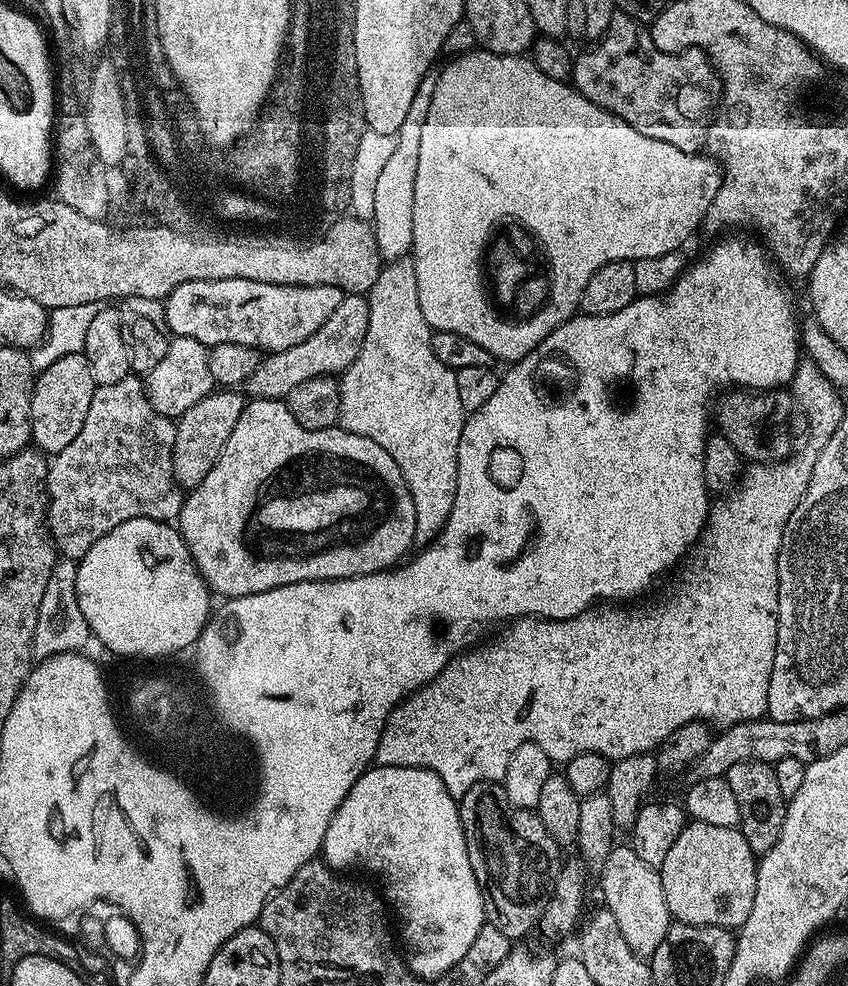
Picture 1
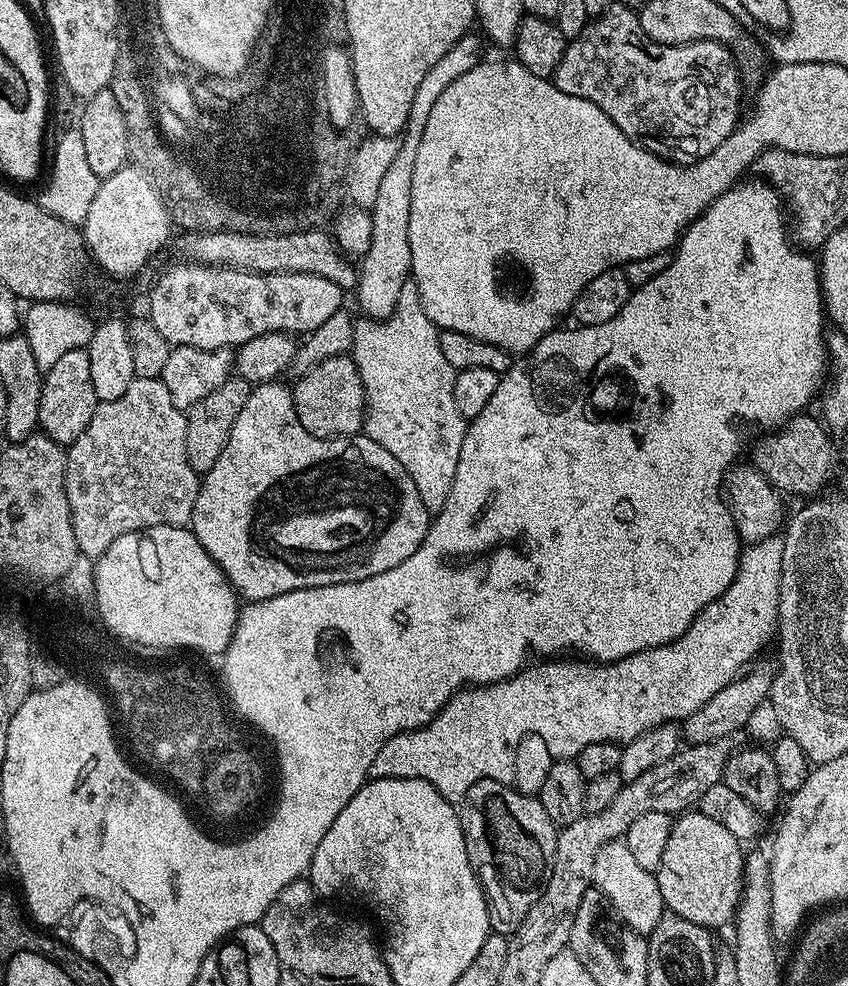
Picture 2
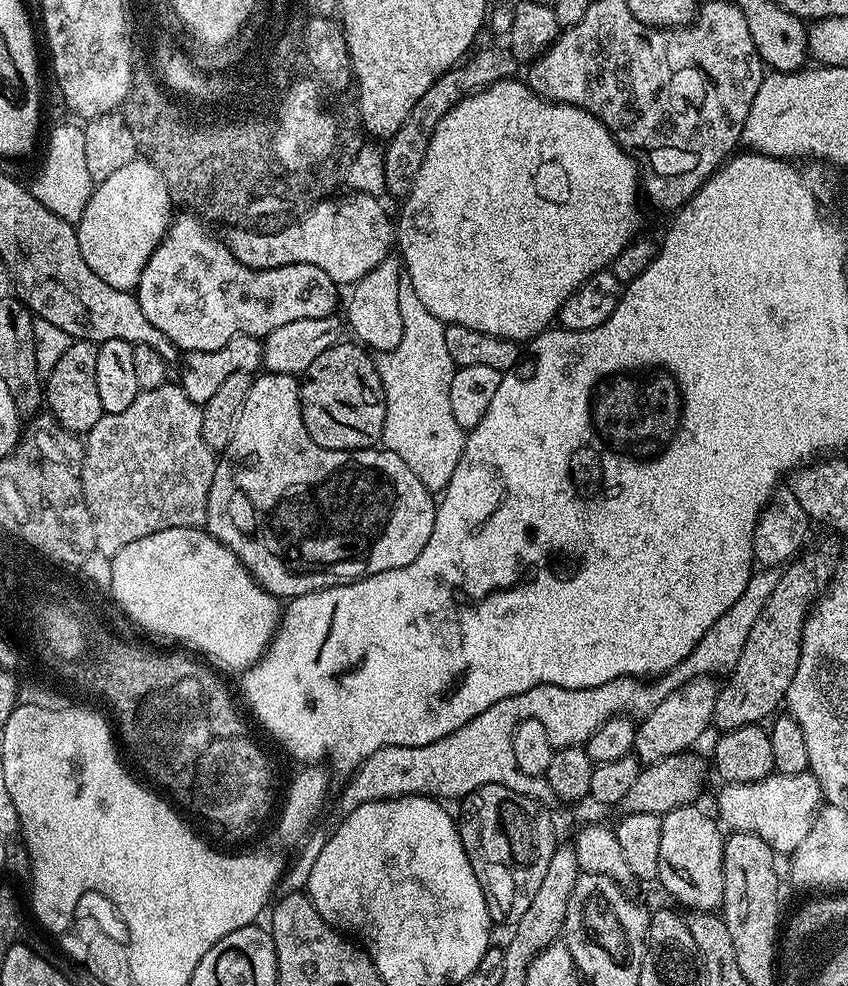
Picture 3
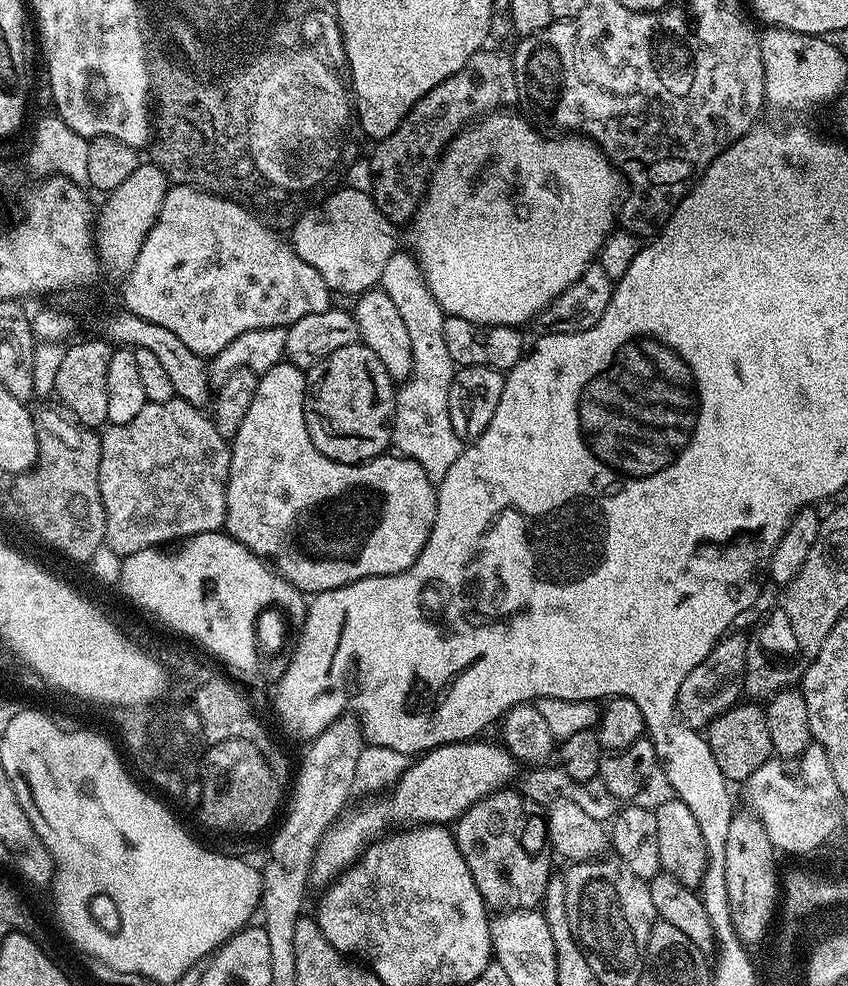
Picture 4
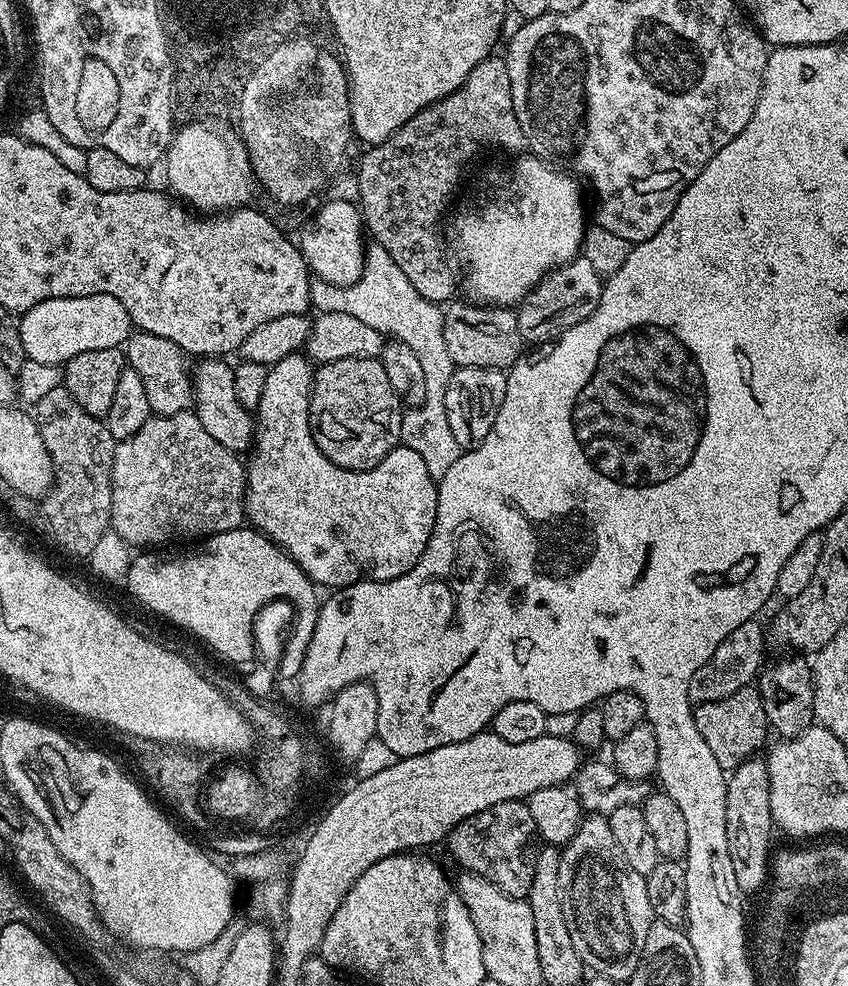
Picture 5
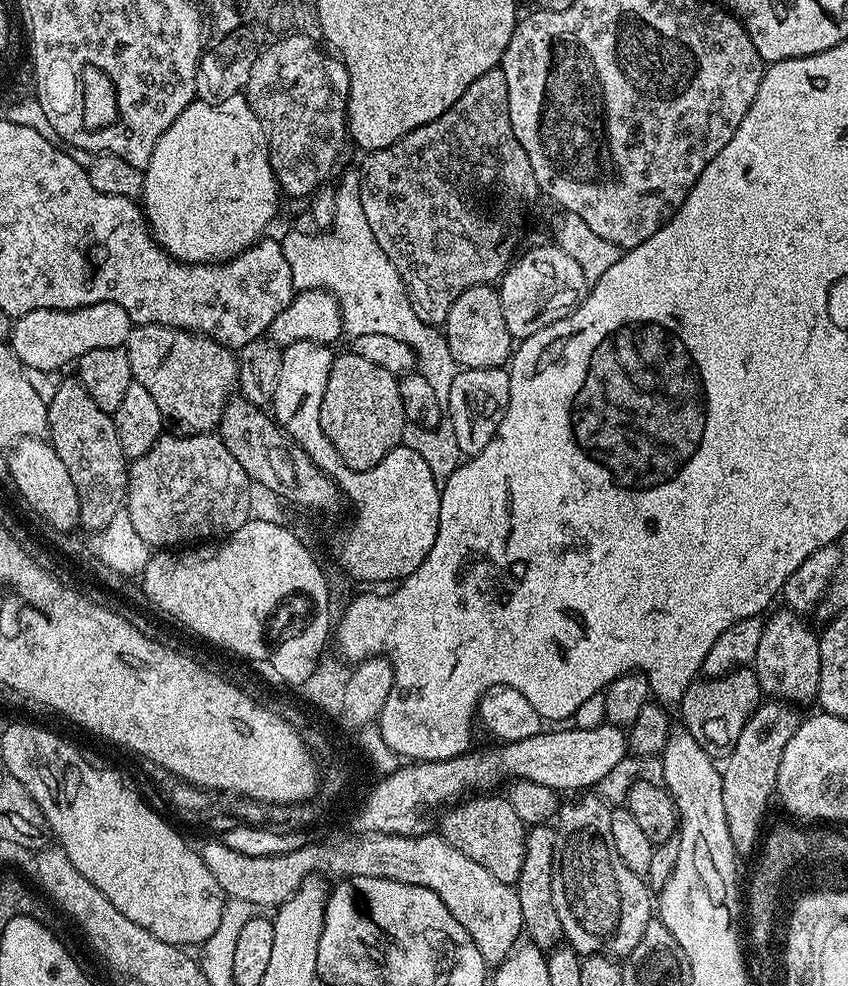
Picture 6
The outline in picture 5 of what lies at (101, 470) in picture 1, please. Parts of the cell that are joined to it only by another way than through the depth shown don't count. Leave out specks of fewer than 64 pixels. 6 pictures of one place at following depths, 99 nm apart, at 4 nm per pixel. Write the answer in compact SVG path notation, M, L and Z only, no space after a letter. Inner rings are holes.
M189 410L179 412L173 416L157 416L155 414L149 416L146 426L142 426L142 430L138 430L138 434L134 434L130 438L119 441L114 450L114 466L112 467L112 524L111 531L121 536L129 546L137 546L136 544L148 544L144 546L156 546L152 544L164 544L167 540L176 540L181 536L184 540L196 540L199 536L203 538L211 538L222 534L226 530L234 530L241 527L245 523L246 513L244 511L244 482L246 479L246 468L242 463L241 457L235 452L226 450L226 446L222 446L222 442L214 442L213 436L208 433L206 426L202 426L202 422L197 418L195 411Z

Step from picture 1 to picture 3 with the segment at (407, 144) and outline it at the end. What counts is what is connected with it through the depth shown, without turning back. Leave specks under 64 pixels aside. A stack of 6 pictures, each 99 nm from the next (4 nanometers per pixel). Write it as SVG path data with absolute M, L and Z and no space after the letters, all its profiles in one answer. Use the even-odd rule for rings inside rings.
M391 254L384 260L378 262L376 266L361 280L351 285L352 301L348 304L348 320L346 316L346 324L352 327L352 332L357 341L364 348L371 350L373 353L393 352L398 346L398 342L402 342L402 314L398 306L398 286L402 279L402 260L399 255Z

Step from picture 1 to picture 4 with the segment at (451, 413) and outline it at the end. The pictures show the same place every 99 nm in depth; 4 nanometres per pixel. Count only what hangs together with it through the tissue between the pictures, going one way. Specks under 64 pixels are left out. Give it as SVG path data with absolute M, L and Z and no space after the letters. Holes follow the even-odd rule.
M411 254L390 257L386 274L381 275L378 284L390 302L398 306L398 314L402 314L402 322L406 322L406 334L410 334L414 350L412 375L399 385L396 394L391 443L399 455L416 460L428 477L438 482L446 478L450 466L458 462L466 447L465 441L460 440L450 426L450 386L454 365L442 335L445 315L426 286L420 264Z

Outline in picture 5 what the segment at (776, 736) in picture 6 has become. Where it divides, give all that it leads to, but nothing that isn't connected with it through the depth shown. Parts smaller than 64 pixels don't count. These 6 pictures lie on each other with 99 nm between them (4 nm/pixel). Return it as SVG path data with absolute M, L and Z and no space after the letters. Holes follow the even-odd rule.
M753 758L731 769L726 780L726 846L734 866L734 878L741 893L756 892L765 887L770 876L772 848L772 811L770 810L770 778L763 759Z

